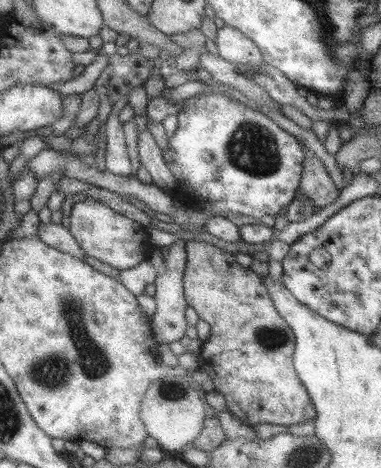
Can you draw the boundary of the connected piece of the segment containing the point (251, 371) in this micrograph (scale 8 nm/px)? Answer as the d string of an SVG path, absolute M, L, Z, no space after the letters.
M188 240L184 244L184 249L186 252L186 261L182 270L182 287L184 299L186 304L191 306L196 312L196 315L201 320L207 322L210 326L210 335L207 339L202 342L202 347L200 354L198 356L198 369L201 369L205 373L209 374L213 382L213 391L221 394L225 398L226 410L233 416L233 418L238 419L241 424L252 427L259 424L272 424L289 427L293 424L301 424L301 422L307 422L307 420L314 420L316 416L315 409L311 404L311 400L305 391L305 388L301 385L297 374L294 372L294 367L291 362L291 352L293 352L293 333L289 328L289 325L277 314L275 307L273 306L273 301L267 294L266 288L263 286L262 277L251 271L249 267L241 266L235 259L234 253L220 249L211 245L210 243L205 243L199 240Z

